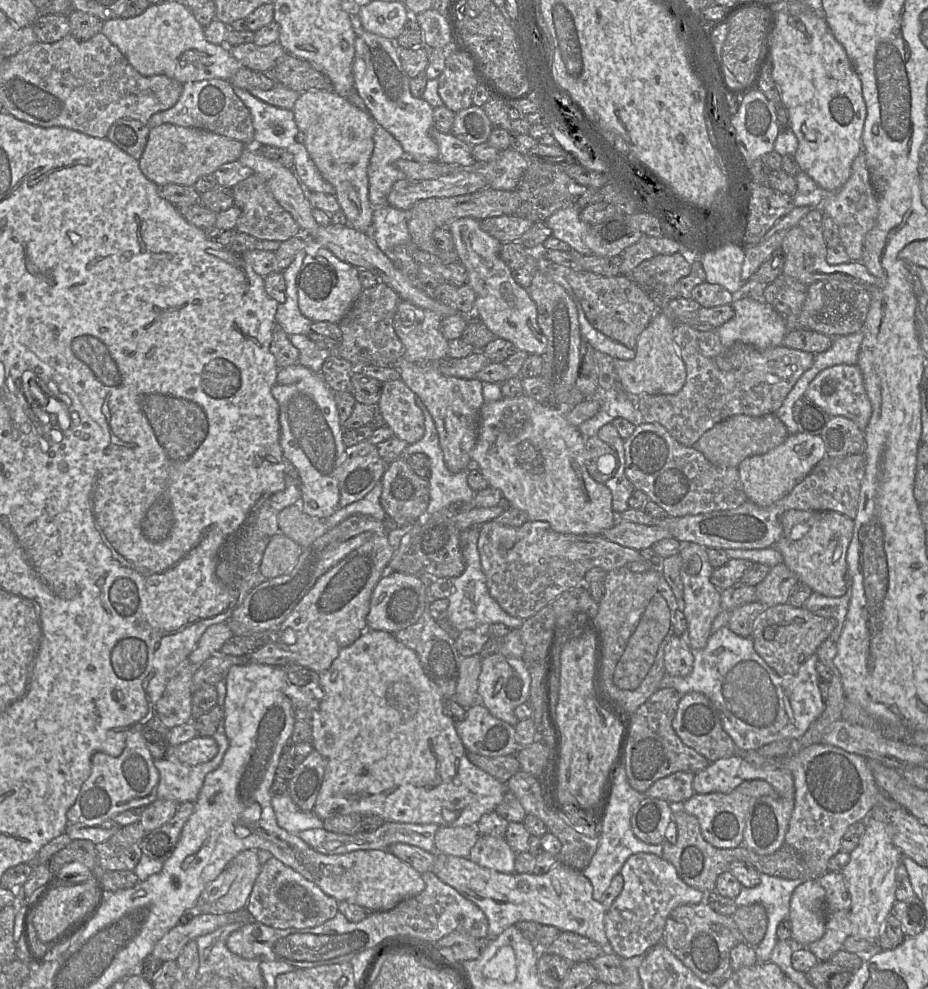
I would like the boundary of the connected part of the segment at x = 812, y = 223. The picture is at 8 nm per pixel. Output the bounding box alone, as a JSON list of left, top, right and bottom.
[781,208,878,292]

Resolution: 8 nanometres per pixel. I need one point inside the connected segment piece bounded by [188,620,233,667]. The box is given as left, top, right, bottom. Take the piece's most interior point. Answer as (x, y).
(214, 637)

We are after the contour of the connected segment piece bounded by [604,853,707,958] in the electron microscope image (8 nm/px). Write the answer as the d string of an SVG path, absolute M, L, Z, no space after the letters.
M654 854L631 855L620 874L624 879L623 889L604 916L606 937L612 952L620 958L645 954L662 942L666 920L672 910L681 905L701 903L707 895L687 885L670 862Z

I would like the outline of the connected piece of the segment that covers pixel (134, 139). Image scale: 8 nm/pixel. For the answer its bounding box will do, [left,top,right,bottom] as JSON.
[106,118,150,160]

